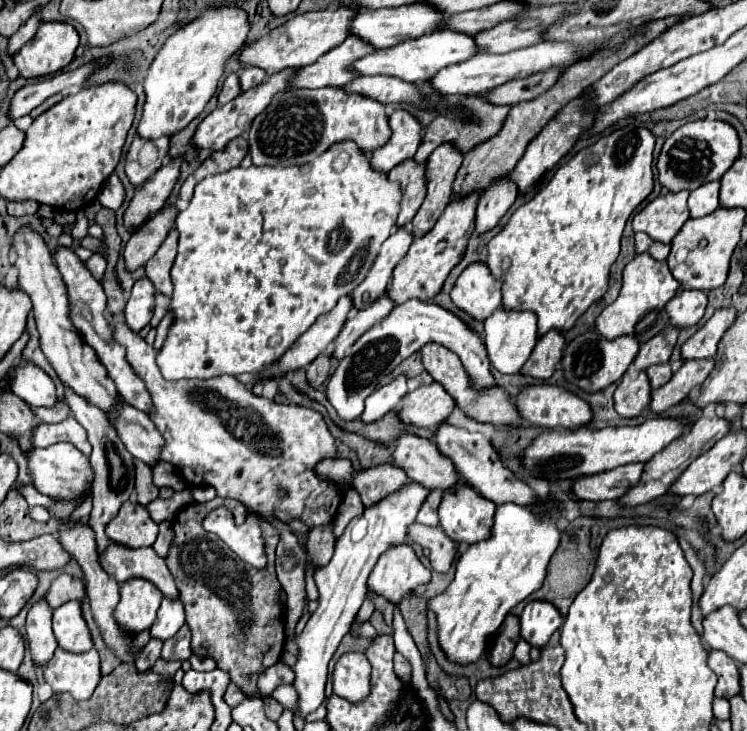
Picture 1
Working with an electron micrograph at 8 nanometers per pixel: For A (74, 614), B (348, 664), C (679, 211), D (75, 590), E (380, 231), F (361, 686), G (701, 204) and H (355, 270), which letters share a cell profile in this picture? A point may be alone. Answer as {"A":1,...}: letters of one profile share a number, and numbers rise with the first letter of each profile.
{"A":1,"B":2,"C":3,"D":4,"E":5,"F":2,"G":6,"H":5}

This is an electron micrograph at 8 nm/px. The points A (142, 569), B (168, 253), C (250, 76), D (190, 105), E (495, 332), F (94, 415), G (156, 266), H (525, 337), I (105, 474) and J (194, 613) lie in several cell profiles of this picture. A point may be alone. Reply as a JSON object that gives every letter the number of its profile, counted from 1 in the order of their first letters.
{"A":1,"B":2,"C":3,"D":4,"E":5,"F":6,"G":2,"H":5,"I":6,"J":7}

